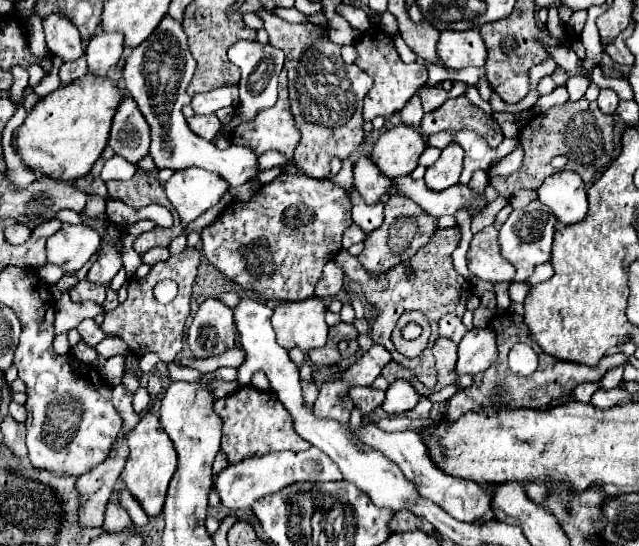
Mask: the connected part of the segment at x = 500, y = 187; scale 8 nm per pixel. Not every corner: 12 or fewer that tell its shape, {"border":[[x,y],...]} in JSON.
{"border":[[580,98],[520,132],[524,162],[492,176],[504,198],[538,190],[552,158],[590,186],[612,162],[614,120]]}

